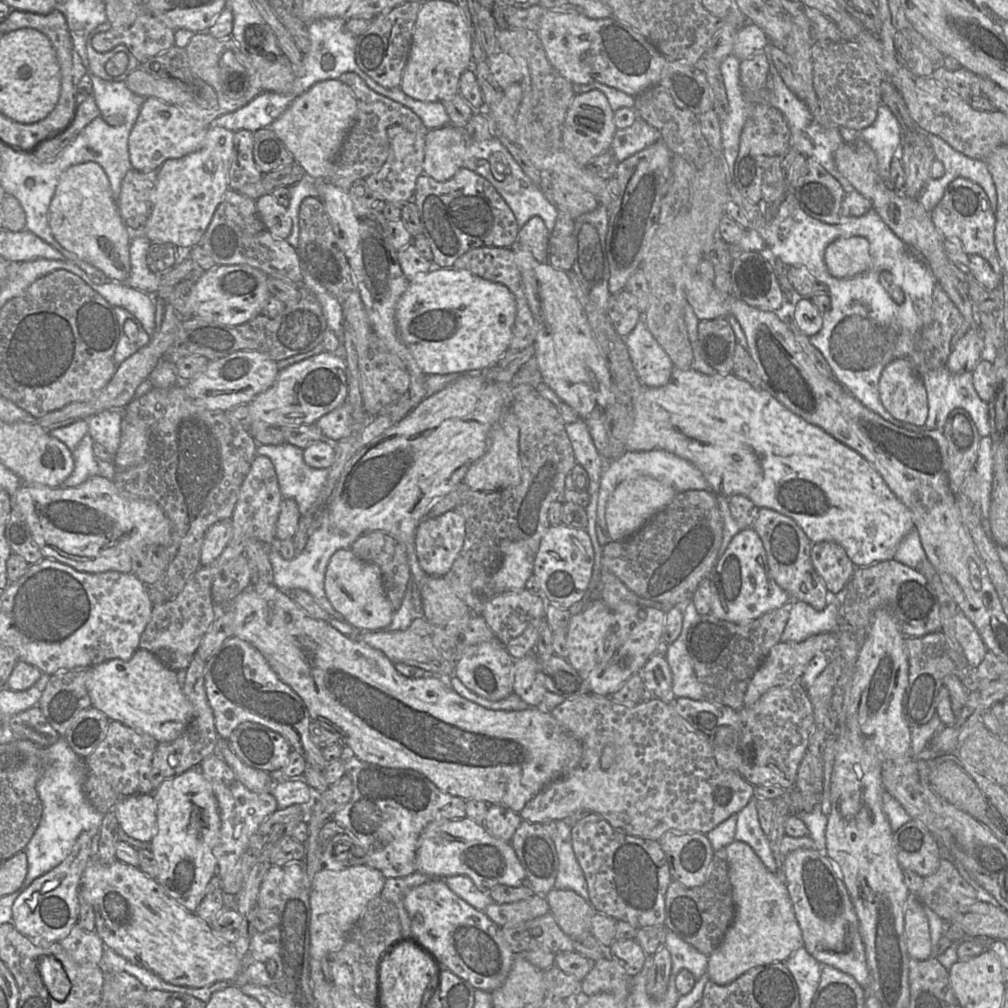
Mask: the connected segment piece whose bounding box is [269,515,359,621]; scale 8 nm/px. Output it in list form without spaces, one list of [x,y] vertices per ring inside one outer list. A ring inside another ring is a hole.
[[[325,515],[308,536],[307,543],[301,552],[292,559],[285,559],[279,552],[270,550],[270,561],[273,568],[274,584],[281,590],[288,592],[292,589],[302,589],[308,592],[315,602],[334,619],[343,621],[345,618],[336,611],[328,600],[324,589],[324,578],[331,556],[339,549],[350,549],[359,535],[343,532],[337,529]]]

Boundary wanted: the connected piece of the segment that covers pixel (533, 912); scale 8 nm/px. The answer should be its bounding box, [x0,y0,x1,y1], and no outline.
[485,894,549,927]

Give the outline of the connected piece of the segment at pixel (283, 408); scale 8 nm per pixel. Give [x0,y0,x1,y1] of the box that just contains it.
[248,352,347,427]

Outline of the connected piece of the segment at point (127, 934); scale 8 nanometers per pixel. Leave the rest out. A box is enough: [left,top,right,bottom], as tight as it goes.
[79,858,241,988]

